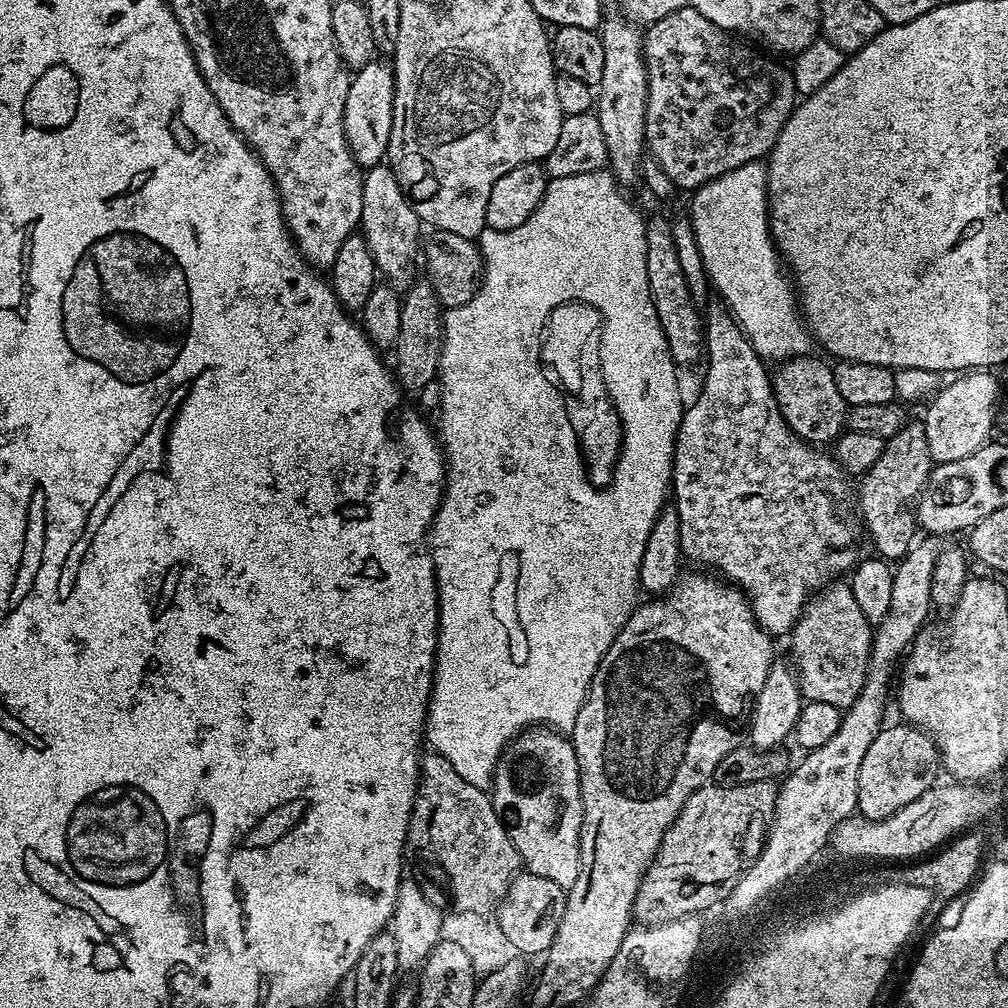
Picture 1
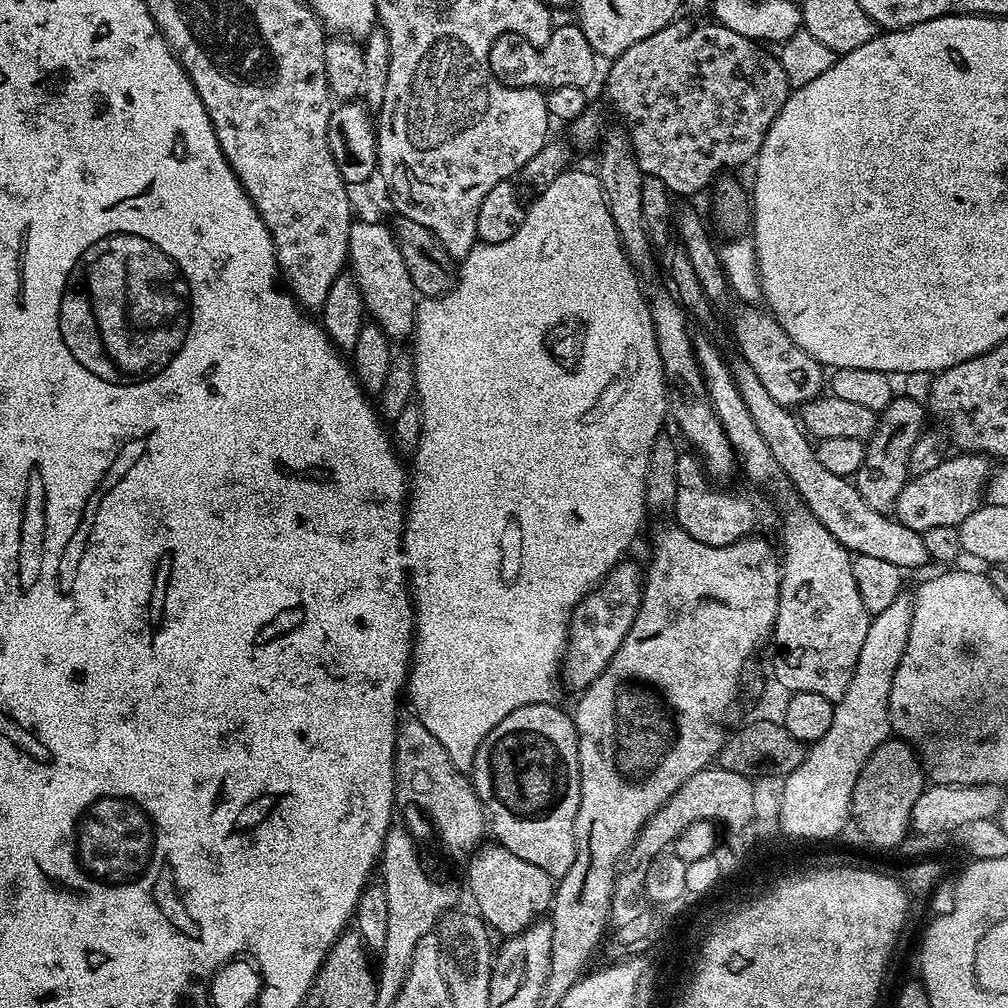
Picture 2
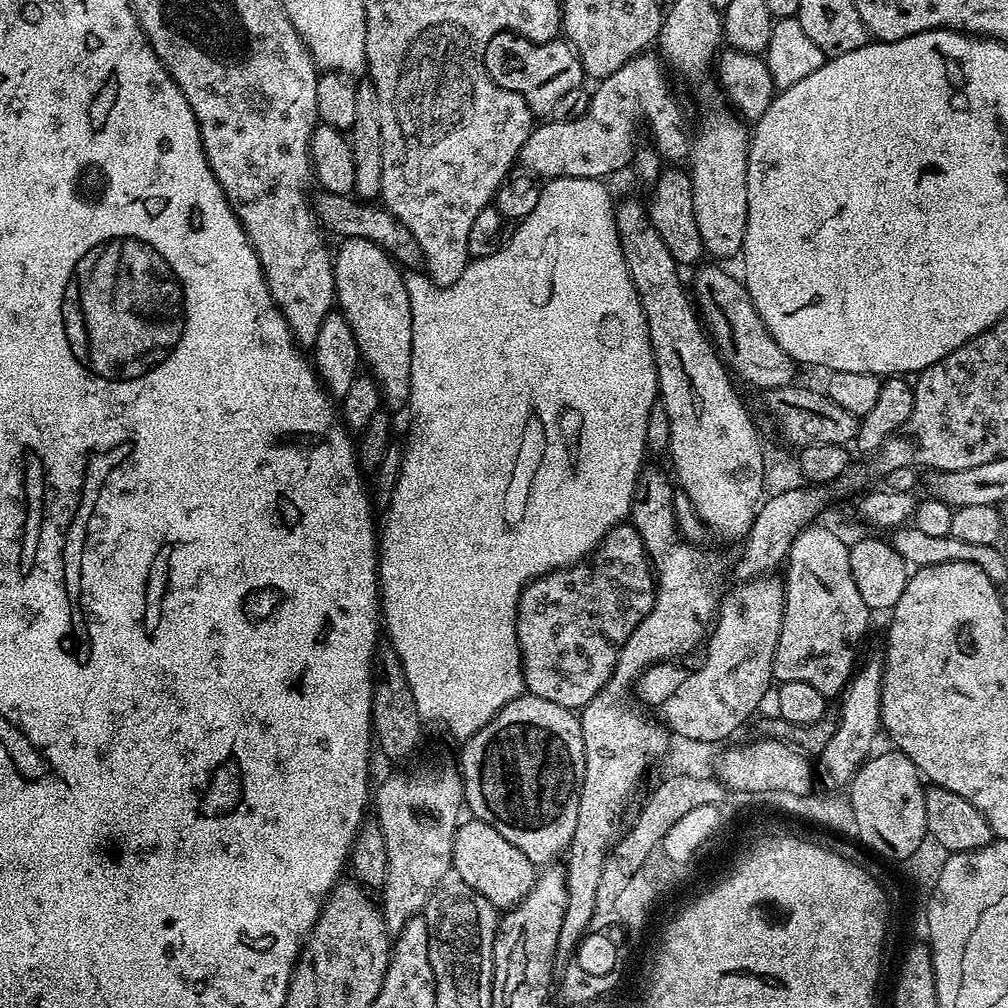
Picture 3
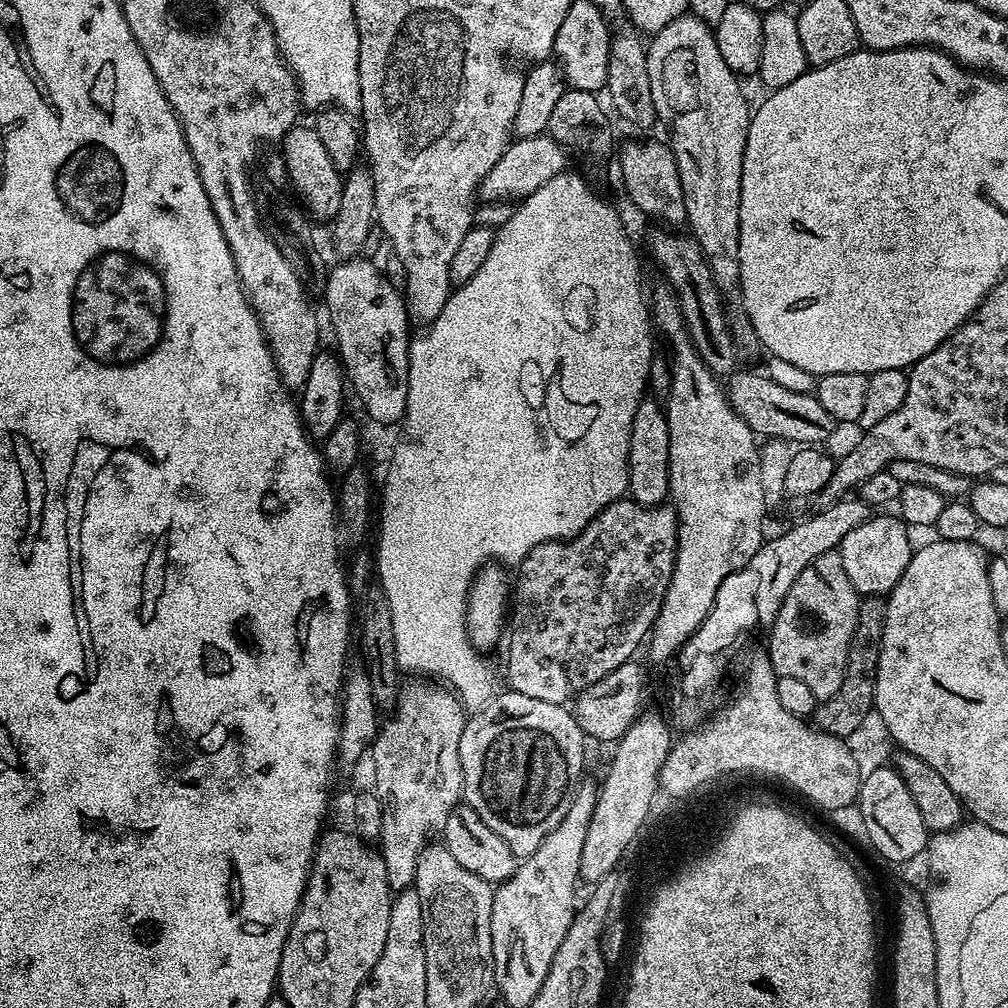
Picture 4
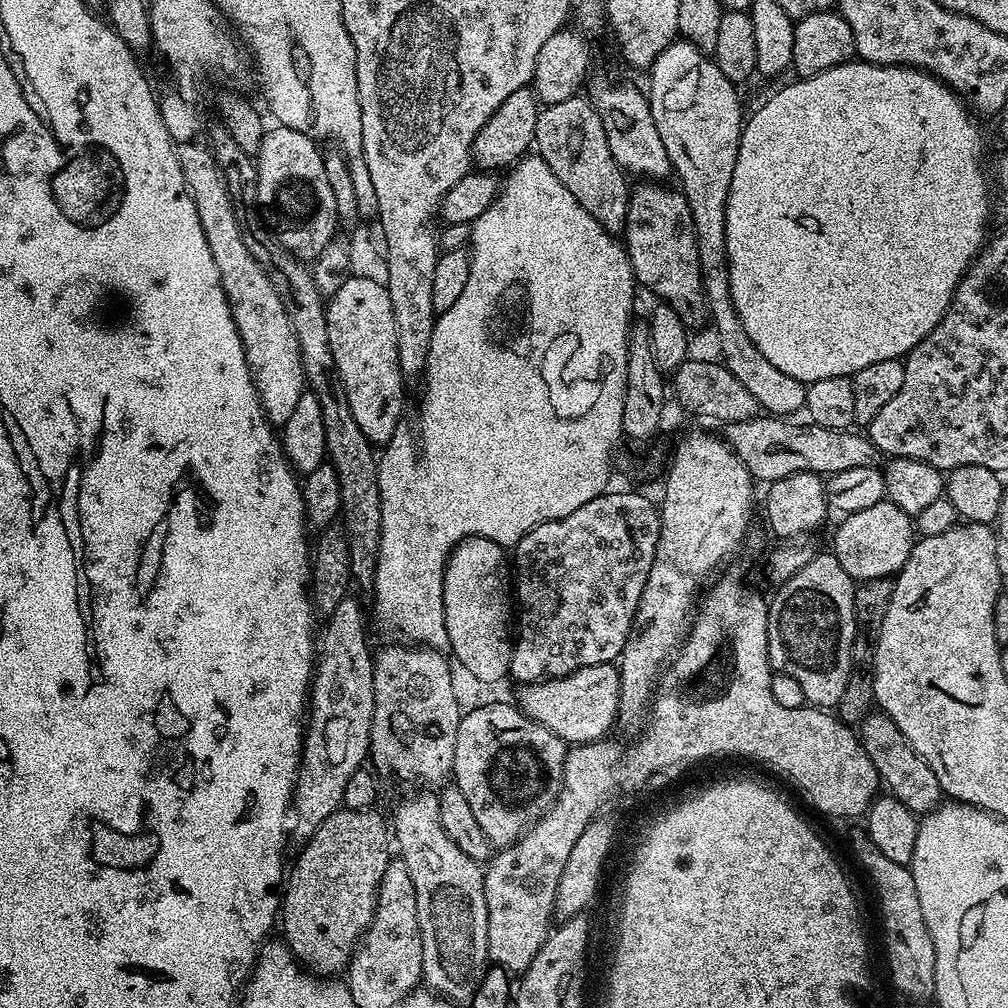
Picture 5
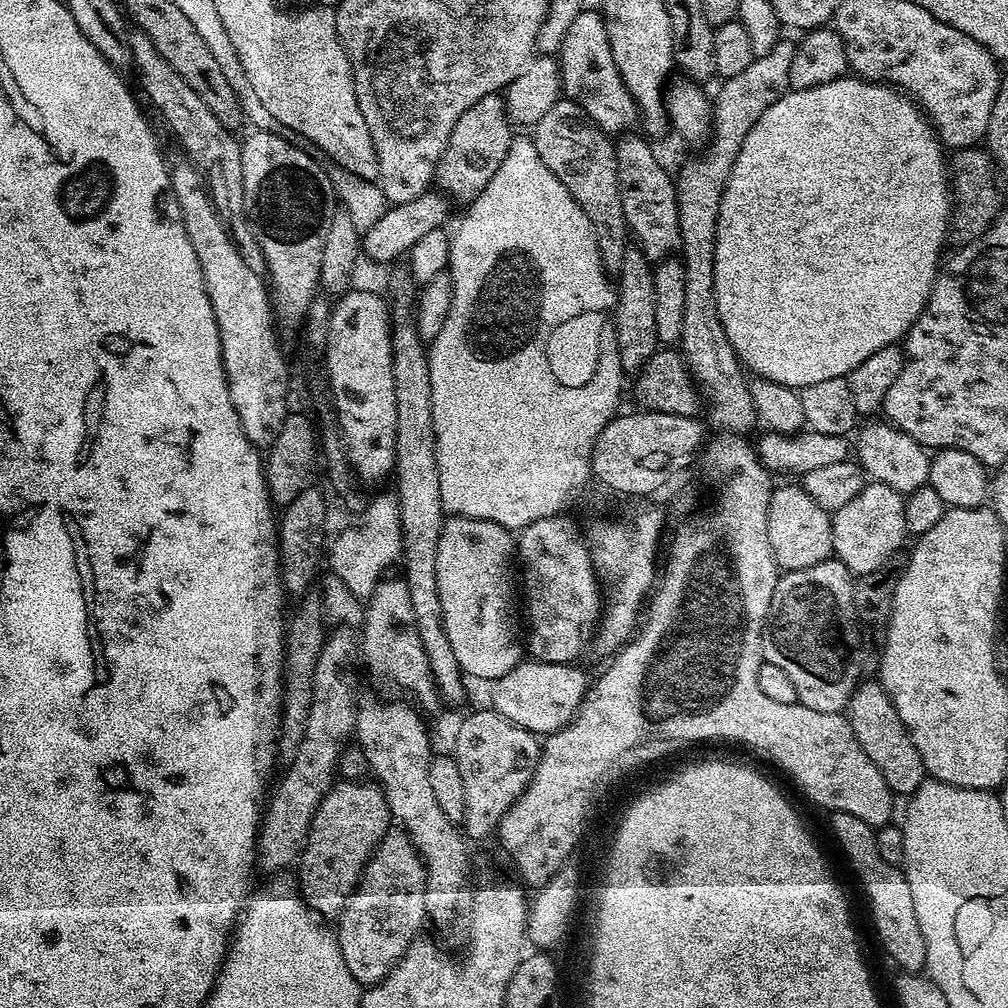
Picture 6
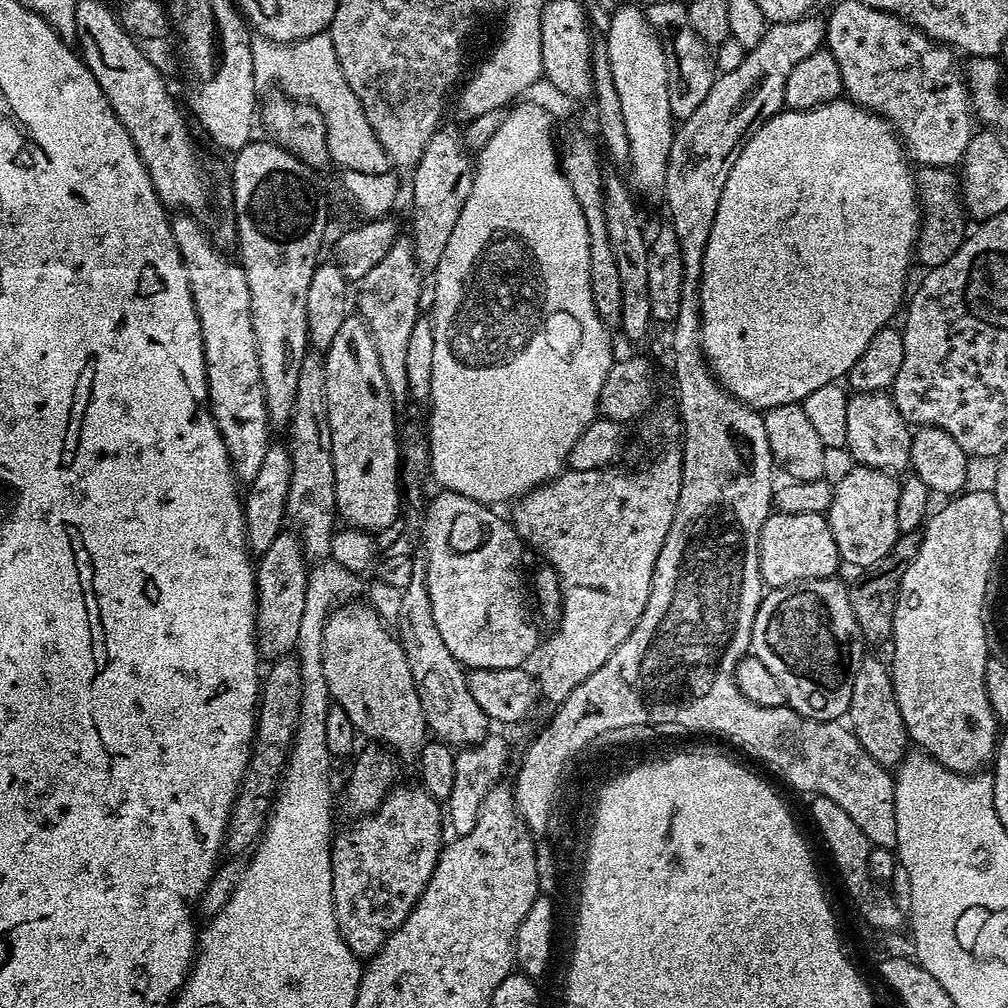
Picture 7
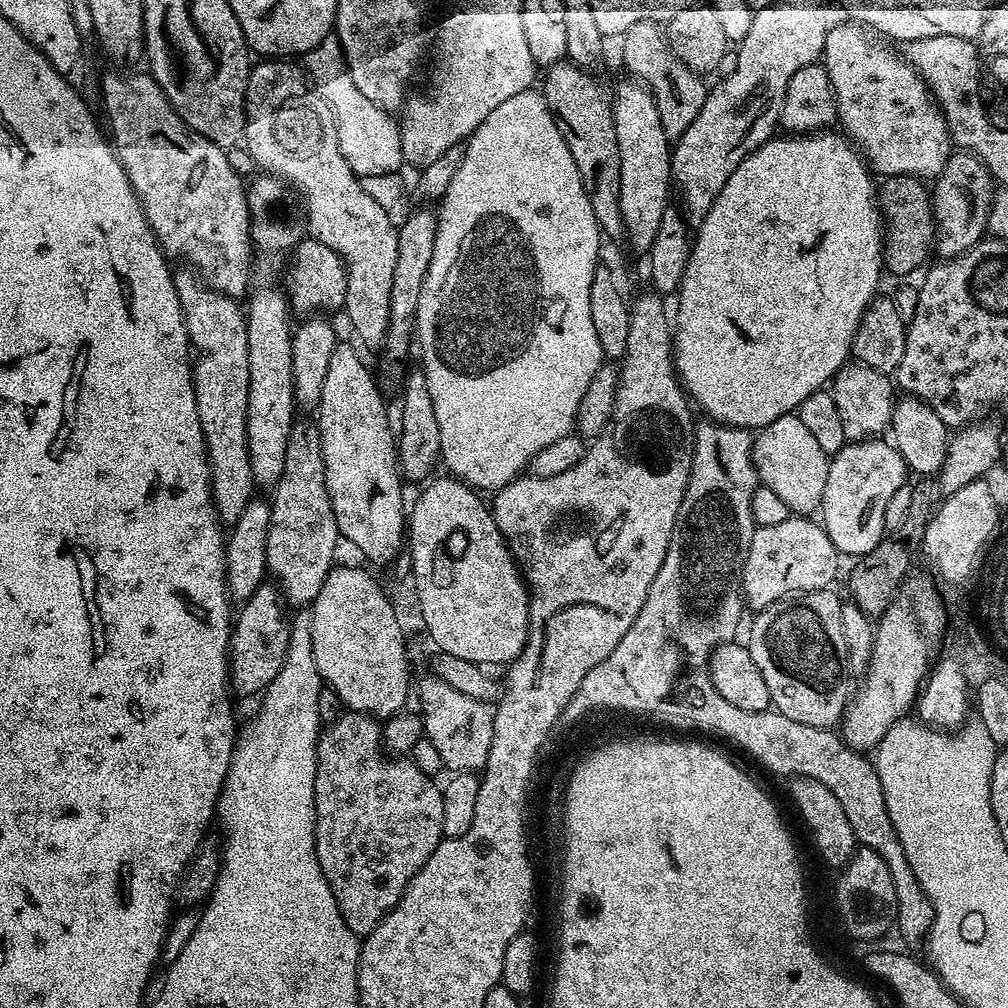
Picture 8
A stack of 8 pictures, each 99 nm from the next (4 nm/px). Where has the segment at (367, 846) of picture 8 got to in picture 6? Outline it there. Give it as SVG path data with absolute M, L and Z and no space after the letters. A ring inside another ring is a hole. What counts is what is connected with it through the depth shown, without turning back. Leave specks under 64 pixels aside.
M390 830L384 835L364 867L356 890L348 895L338 923L340 929L337 927L334 935L342 958L346 958L346 970L362 986L384 980L412 941L421 935L420 927L426 924L426 870L405 832Z

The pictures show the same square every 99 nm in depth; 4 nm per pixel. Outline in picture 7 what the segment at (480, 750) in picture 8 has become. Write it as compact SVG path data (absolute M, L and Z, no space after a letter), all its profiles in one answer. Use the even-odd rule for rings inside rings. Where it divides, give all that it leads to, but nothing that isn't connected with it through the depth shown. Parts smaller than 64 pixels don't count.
M413 559L413 572L402 592L401 609L398 610L394 624L398 629L400 645L406 650L406 662L410 662L410 674L422 702L429 733L437 741L451 746L476 744L489 735L490 721L482 706L474 702L474 694L470 694L468 672L463 664L456 661L454 654L450 654L450 649L434 622L434 606L430 606L430 590L426 586L426 566L423 559Z

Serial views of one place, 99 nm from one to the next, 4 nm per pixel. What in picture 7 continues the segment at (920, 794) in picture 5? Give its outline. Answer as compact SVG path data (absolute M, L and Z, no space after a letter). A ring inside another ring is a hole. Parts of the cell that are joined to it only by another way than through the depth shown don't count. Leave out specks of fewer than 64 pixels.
M872 654L865 655L864 659L856 664L854 674L854 690L850 690L850 706L846 713L847 727L858 738L858 742L874 758L874 762L885 766L899 765L909 747L908 728L902 722L900 704L894 694L892 674L887 663L884 664Z

